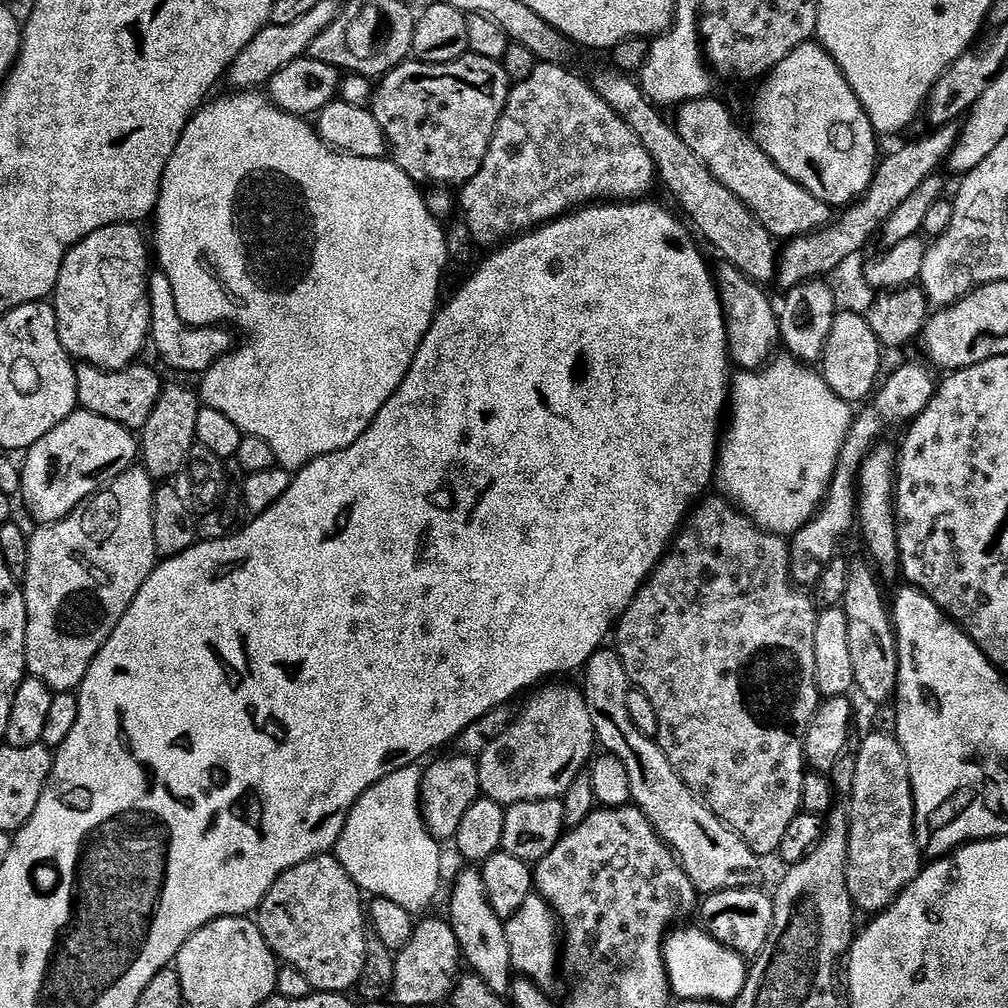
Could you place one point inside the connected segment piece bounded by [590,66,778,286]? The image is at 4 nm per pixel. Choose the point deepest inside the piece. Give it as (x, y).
(745, 242)

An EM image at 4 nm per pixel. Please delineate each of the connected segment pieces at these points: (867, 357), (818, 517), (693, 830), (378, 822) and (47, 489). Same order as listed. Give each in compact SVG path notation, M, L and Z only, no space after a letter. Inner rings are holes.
M839 313L830 332L830 342L824 351L822 361L824 381L828 383L830 390L838 394L838 398L842 398L847 404L856 406L859 405L859 400L867 401L881 379L880 352L882 352L880 340L863 315Z
M927 363L924 364L904 364L888 381L883 381L882 387L871 397L868 409L864 413L857 415L852 421L852 429L848 431L848 437L844 443L844 449L840 452L840 460L836 464L836 473L832 476L832 485L828 488L828 495L824 497L824 503L820 506L820 511L813 516L812 521L801 531L791 537L790 547L792 550L792 583L797 586L808 586L804 584L819 585L820 576L824 572L824 565L827 561L837 555L840 548L840 539L847 534L851 528L855 529L858 524L858 477L860 467L869 453L881 443L883 436L888 436L891 432L896 432L900 427L911 425L930 406L930 402L936 396L938 380L935 380L933 369Z
M601 647L588 659L582 675L586 710L590 710L590 722L596 731L599 747L607 755L619 758L622 766L626 766L632 804L642 809L660 839L676 853L676 859L686 870L697 893L711 894L757 887L761 883L761 857L690 791L659 743L653 737L641 734L638 726L634 726L634 718L630 718L628 709L630 681L620 655L611 647Z
M423 763L411 764L370 786L350 810L340 841L334 849L336 859L359 886L361 893L372 898L389 899L411 914L426 911L440 892L441 845L428 833L424 817L420 814L420 783L424 770Z
M77 410L61 424L54 426L54 430L50 430L50 434L42 437L34 447L27 449L22 469L22 497L28 503L33 518L40 520L36 522L47 526L73 515L85 501L95 497L126 469L133 467L138 460L138 440L132 436L135 435L129 429L118 426L118 422L110 422L93 412Z

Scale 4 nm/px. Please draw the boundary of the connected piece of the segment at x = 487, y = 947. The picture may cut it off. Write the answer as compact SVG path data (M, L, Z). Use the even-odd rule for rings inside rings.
M477 869L459 874L446 916L458 938L463 963L467 967L469 964L472 967L469 969L475 976L482 978L482 982L486 982L494 994L507 997L511 993L514 979L510 942L506 938L505 921L494 914L494 906L490 906L490 898L486 898L485 883Z

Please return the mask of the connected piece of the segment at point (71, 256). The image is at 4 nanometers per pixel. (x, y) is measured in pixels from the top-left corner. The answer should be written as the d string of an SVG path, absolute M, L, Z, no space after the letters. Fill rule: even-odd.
M111 224L95 231L69 249L52 296L52 305L59 322L59 338L69 356L81 363L90 363L104 371L120 371L137 361L151 331L151 310L148 274L139 261L144 252L142 228L136 224Z

